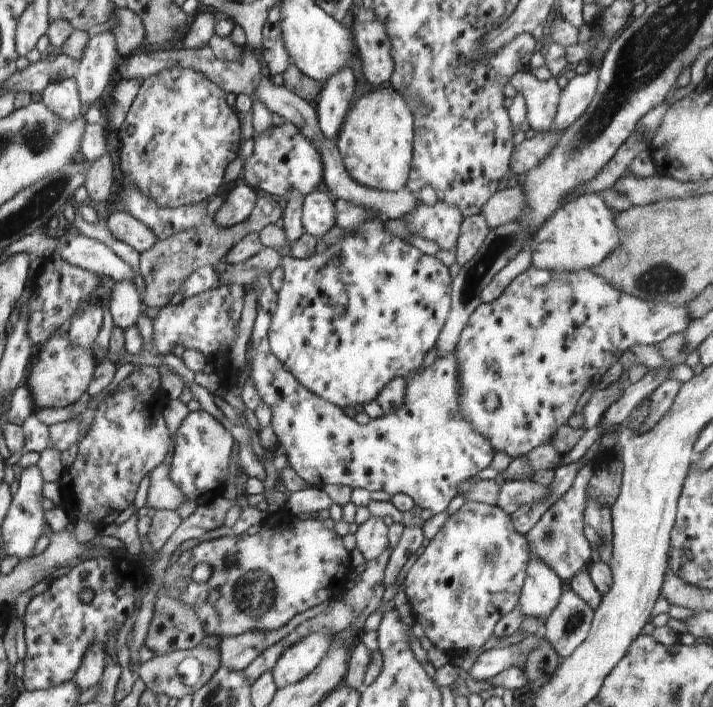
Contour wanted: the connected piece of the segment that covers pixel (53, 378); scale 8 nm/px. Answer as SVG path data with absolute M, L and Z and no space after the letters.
M56 330L56 334L48 338L35 350L33 360L29 366L28 378L26 378L26 387L30 388L34 396L34 405L37 409L67 407L82 394L86 393L88 384L94 378L94 354L88 348L74 346L68 338L66 330Z

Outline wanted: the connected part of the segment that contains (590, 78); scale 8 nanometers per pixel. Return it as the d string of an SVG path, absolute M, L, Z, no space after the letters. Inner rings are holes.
M598 68L591 69L583 76L574 76L572 80L568 81L565 88L561 90L559 109L556 110L552 128L548 132L564 131L568 126L572 126L578 118L581 118L596 92L598 84L600 84Z

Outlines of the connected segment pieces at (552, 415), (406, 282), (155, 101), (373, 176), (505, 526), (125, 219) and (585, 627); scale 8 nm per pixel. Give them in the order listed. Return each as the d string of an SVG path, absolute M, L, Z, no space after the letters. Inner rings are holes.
M530 267L527 271L516 276L512 283L504 290L504 293L496 298L493 302L482 302L468 320L466 328L460 334L459 342L456 344L456 360L458 360L458 394L460 394L460 412L464 414L464 418L470 422L470 426L484 434L484 438L490 440L492 448L498 452L506 452L512 459L526 456L528 452L532 452L536 446L542 446L552 438L552 434L556 434L556 430L560 426L564 426L574 414L575 407L580 397L587 390L592 389L603 378L608 369L610 369L624 354L625 350L633 345L658 345L660 342L670 338L674 334L684 334L688 324L692 322L688 306L673 306L664 302L651 302L644 298L637 298L632 294L621 292L618 288L614 288L610 282L604 281L602 276L594 274L591 269L583 269L573 272L542 270ZM487 394L496 394L500 400L498 410L492 412L484 408L482 400Z
M382 218L366 220L356 228L356 232L344 234L344 238L336 240L332 246L322 254L314 254L311 258L298 259L290 256L282 257L282 269L284 269L284 284L278 290L278 304L272 314L272 324L268 330L268 343L270 350L287 370L310 392L319 398L332 402L339 408L346 406L355 407L356 404L366 405L376 399L378 392L392 380L392 378L404 378L406 383L414 376L416 370L423 364L425 355L437 344L440 332L446 324L446 318L451 308L450 292L453 279L449 274L449 268L438 258L422 254L418 248L408 244L405 240L391 236L384 230Z
M168 68L141 82L139 92L119 129L120 170L124 178L158 206L178 208L211 200L224 183L225 170L239 156L243 142L238 112L228 106L227 94L192 68Z
M392 87L364 94L351 106L337 150L350 177L361 186L396 192L406 187L414 156L414 118L403 97Z
M466 501L448 520L438 534L428 542L426 550L406 574L404 594L426 638L440 652L478 651L493 634L496 622L519 606L519 594L526 578L530 560L527 538L516 532L510 515L500 506Z
M120 208L110 214L110 217L104 222L114 238L132 246L138 253L145 252L158 240L154 232L148 229L148 226Z
M567 587L542 629L544 638L561 659L568 658L588 638L594 614L595 611Z

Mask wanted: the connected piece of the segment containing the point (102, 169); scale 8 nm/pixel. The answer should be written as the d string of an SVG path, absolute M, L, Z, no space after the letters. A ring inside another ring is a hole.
M108 153L100 160L88 164L84 188L88 192L90 204L105 202L114 184L114 165Z

